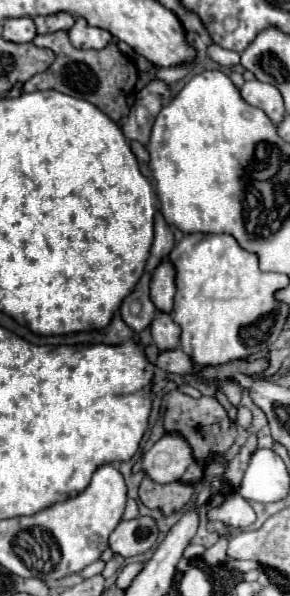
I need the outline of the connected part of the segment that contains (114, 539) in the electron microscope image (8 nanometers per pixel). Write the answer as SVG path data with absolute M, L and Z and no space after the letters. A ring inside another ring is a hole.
M152 516L122 520L116 526L116 530L110 534L110 550L124 558L144 554L156 544L156 538L158 538L158 526ZM146 522L150 524L146 526Z

